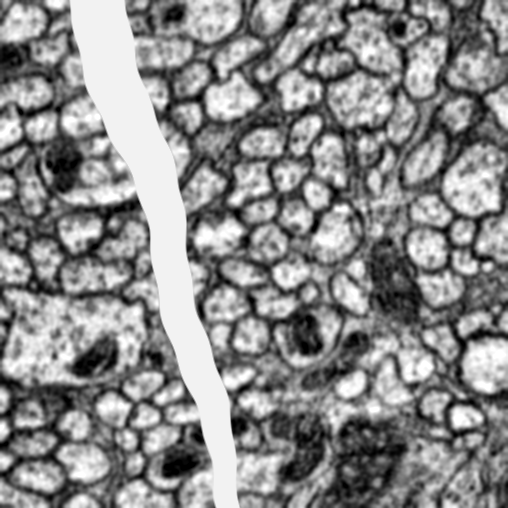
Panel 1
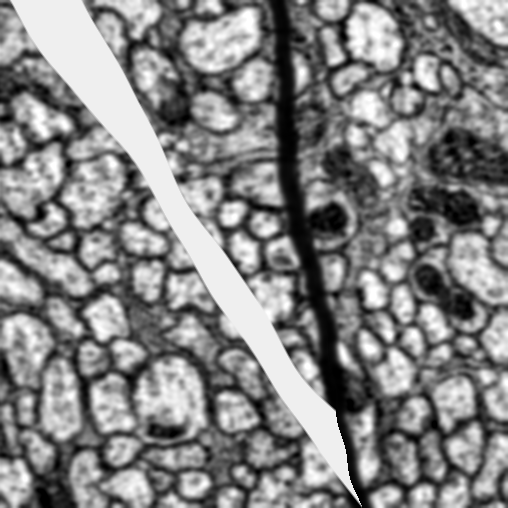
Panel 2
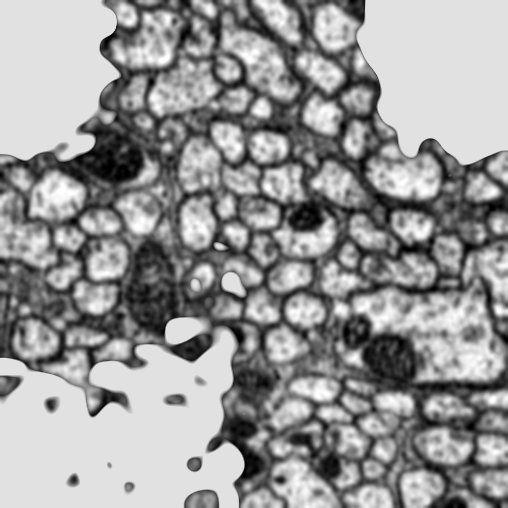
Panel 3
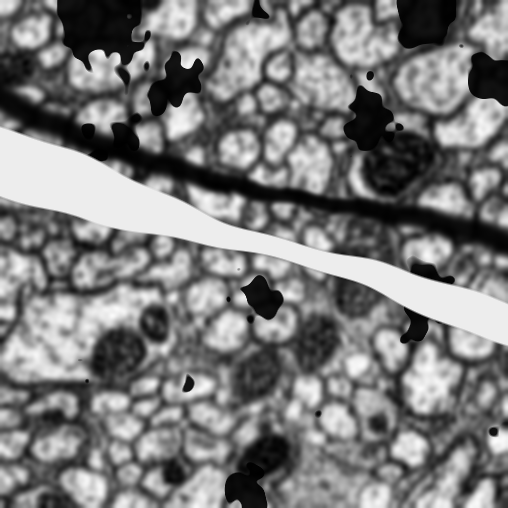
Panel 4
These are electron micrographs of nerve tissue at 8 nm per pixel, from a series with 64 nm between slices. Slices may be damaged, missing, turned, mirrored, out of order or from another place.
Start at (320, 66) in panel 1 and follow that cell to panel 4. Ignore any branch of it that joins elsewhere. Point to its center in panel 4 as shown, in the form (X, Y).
(310, 32)

